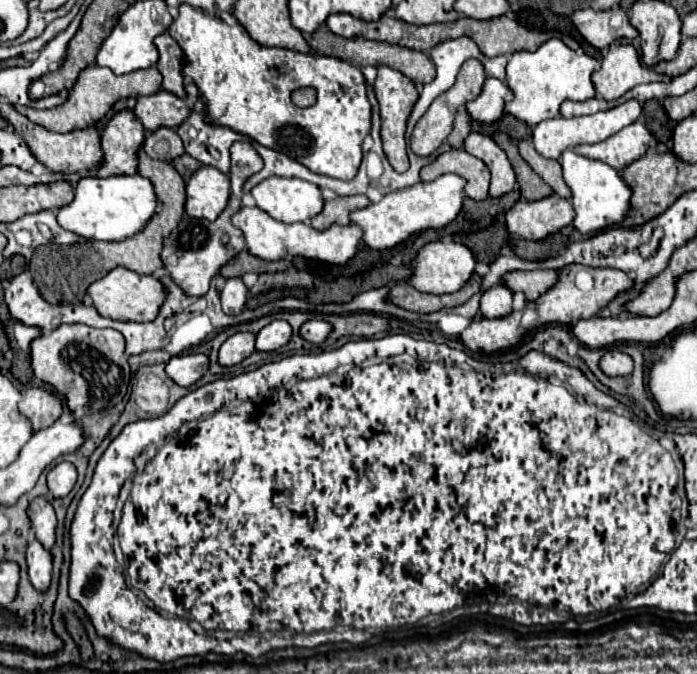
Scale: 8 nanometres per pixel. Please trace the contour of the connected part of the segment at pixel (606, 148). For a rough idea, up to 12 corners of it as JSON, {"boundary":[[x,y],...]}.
{"boundary":[[637,120],[603,142],[575,146],[621,172],[647,152],[651,132]]}

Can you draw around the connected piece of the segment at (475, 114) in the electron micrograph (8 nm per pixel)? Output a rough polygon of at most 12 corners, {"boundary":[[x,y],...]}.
{"boundary":[[487,78],[481,94],[467,102],[473,120],[491,124],[501,118],[511,90]]}

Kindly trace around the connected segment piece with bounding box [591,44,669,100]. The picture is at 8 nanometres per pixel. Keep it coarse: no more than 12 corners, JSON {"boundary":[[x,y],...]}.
{"boundary":[[611,44],[591,76],[603,100],[667,80],[643,66],[631,44]]}

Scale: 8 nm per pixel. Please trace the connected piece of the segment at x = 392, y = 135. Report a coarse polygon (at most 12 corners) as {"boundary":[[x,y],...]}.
{"boundary":[[389,66],[377,68],[381,140],[393,170],[409,168],[405,122],[417,90]]}

